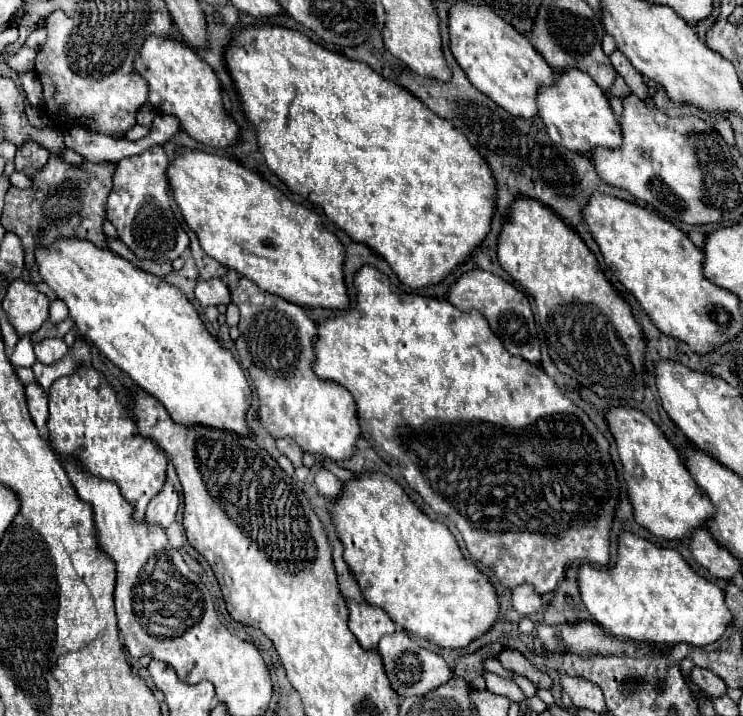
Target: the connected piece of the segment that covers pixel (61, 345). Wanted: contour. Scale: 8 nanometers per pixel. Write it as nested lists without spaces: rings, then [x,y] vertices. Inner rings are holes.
[[[45,338],[35,344],[35,356],[41,364],[55,364],[69,352],[65,340],[61,338]]]

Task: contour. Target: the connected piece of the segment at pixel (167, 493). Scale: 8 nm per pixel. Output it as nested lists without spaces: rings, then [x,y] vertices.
[[[165,482],[159,496],[155,496],[155,500],[151,500],[151,504],[147,506],[145,520],[149,526],[159,526],[165,530],[175,520],[177,508],[179,508],[179,494],[169,482]]]

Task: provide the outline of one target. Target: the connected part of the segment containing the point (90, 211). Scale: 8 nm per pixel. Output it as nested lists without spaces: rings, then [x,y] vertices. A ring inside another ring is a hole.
[[[63,158],[49,160],[43,170],[33,178],[31,190],[9,188],[5,194],[5,208],[1,224],[5,230],[15,232],[25,248],[25,266],[31,272],[31,280],[39,282],[37,264],[35,264],[35,236],[45,238],[45,244],[51,244],[59,236],[77,236],[89,238],[97,246],[105,248],[105,234],[101,224],[105,220],[105,202],[111,192],[111,176],[115,164],[101,162],[93,164],[85,160],[81,166],[71,166]]]

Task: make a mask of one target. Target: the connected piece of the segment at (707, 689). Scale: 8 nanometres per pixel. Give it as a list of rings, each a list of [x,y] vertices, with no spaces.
[[[697,666],[691,670],[691,682],[699,686],[707,696],[723,696],[727,688],[719,676],[715,676],[713,672],[705,668],[697,668]]]

